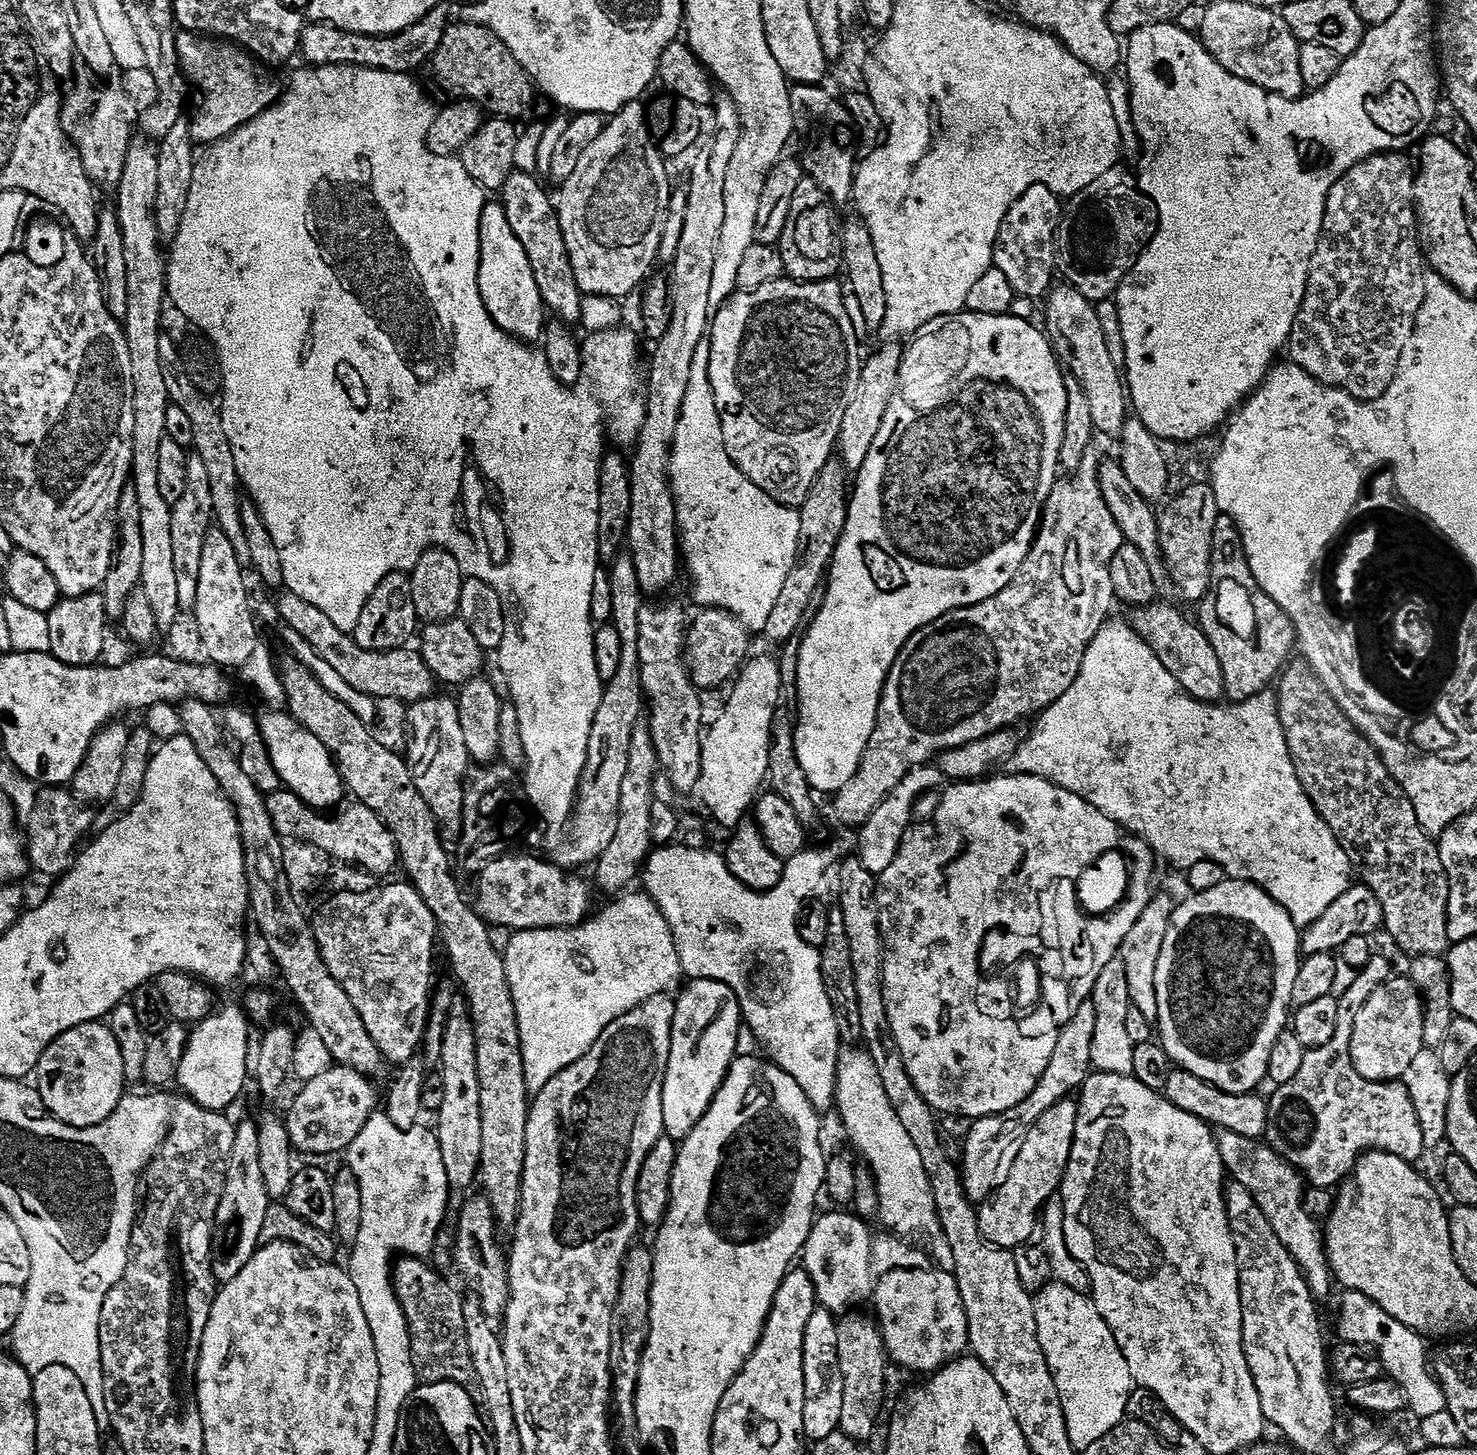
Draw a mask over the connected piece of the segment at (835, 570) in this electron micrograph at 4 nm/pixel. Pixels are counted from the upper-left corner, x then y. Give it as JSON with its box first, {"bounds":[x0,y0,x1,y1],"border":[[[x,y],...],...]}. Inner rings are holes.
{"bounds":[796,310,1066,793],"border":[[[965,310],[952,316],[934,318],[926,322],[926,326],[922,326],[920,331],[907,341],[904,348],[896,393],[894,398],[890,398],[886,418],[882,418],[882,426],[878,426],[878,438],[874,438],[874,446],[870,446],[866,462],[854,476],[846,526],[826,577],[824,601],[822,596],[819,601],[820,609],[818,604],[815,609],[816,617],[814,612],[811,617],[812,625],[810,620],[807,625],[808,633],[806,628],[803,633],[804,641],[800,644],[800,653],[796,656],[796,753],[798,762],[802,762],[802,770],[806,770],[808,785],[817,793],[840,792],[842,786],[846,786],[846,782],[854,778],[862,754],[870,742],[870,734],[874,734],[884,683],[905,642],[918,630],[942,618],[947,612],[981,604],[1006,590],[1006,586],[1010,586],[1012,579],[1019,574],[1020,567],[1030,554],[1032,543],[1036,541],[1044,503],[1050,498],[1062,472],[1060,451],[1066,426],[1065,373],[1060,361],[1056,359],[1056,352],[1052,349],[1052,342],[1047,335],[1041,329],[1039,332],[1030,321],[1016,315],[991,316]]]}

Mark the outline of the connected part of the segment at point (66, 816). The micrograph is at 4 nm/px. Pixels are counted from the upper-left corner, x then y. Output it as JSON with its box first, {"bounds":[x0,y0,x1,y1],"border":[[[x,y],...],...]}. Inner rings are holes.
{"bounds":[26,786,94,878],"border":[[[44,786],[39,789],[36,809],[27,821],[28,832],[26,828],[26,851],[31,867],[35,871],[37,868],[44,876],[59,878],[72,867],[74,853],[77,851],[76,843],[83,838],[84,828],[91,829],[94,824],[91,811],[84,810],[81,816],[80,811],[82,811],[81,805],[67,787]],[[79,820],[81,825],[76,824]]]}

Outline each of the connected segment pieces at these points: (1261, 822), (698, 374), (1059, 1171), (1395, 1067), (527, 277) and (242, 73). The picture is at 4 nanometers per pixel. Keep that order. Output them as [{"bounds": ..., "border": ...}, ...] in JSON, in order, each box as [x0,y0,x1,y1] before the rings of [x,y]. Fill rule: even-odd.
[{"bounds":[1011,619,1354,930],"border":[[[1109,619],[1107,624],[1103,624],[1096,637],[1088,644],[1082,670],[1078,678],[1074,678],[1074,686],[1070,686],[1070,690],[1066,690],[1066,694],[1062,694],[1058,702],[1054,702],[1039,713],[1035,721],[1036,729],[1028,738],[1026,736],[1023,739],[1017,752],[1012,756],[1011,771],[1022,776],[1037,776],[1049,780],[1062,786],[1062,790],[1070,790],[1070,794],[1078,794],[1078,798],[1090,802],[1094,810],[1106,814],[1106,818],[1119,824],[1125,833],[1145,840],[1163,863],[1165,860],[1180,870],[1187,870],[1194,862],[1213,860],[1216,865],[1222,866],[1229,879],[1250,881],[1266,890],[1266,894],[1270,894],[1270,898],[1274,898],[1274,902],[1278,902],[1278,906],[1282,906],[1286,914],[1290,914],[1297,928],[1301,930],[1308,928],[1318,918],[1322,918],[1322,914],[1326,914],[1326,910],[1330,910],[1330,906],[1334,906],[1334,902],[1338,902],[1338,898],[1342,898],[1342,894],[1346,894],[1348,888],[1353,887],[1354,869],[1346,850],[1342,850],[1329,824],[1318,815],[1316,804],[1310,802],[1310,798],[1302,790],[1302,782],[1298,782],[1296,767],[1290,758],[1286,734],[1282,730],[1282,722],[1276,709],[1276,692],[1272,690],[1259,692],[1249,700],[1229,703],[1227,705],[1229,708],[1223,708],[1225,705],[1220,702],[1207,704],[1195,700],[1180,685],[1178,678],[1174,678],[1174,674],[1170,674],[1170,670],[1166,670],[1166,666],[1158,662],[1154,650],[1146,646],[1143,638],[1132,629],[1131,623],[1127,619],[1116,619]]]},{"bounds":[668,350,800,633],"border":[[[704,350],[696,353],[696,360],[692,363],[692,369],[690,370],[690,384],[686,390],[682,414],[680,415],[680,421],[676,427],[674,442],[672,443],[672,457],[668,459],[668,478],[672,481],[672,497],[676,503],[676,526],[680,533],[682,560],[686,565],[686,570],[688,566],[688,572],[692,575],[693,598],[700,603],[699,607],[701,609],[721,608],[737,616],[748,628],[749,633],[763,633],[766,622],[770,619],[770,614],[774,614],[774,606],[778,606],[778,598],[782,594],[782,585],[786,582],[786,574],[790,574],[790,570],[796,565],[796,555],[800,552],[798,550],[798,542],[800,541],[800,513],[797,509],[787,508],[784,504],[778,503],[774,498],[766,495],[758,486],[754,486],[754,482],[750,482],[746,478],[746,474],[742,474],[742,470],[738,470],[738,466],[730,458],[730,454],[724,445],[722,422],[718,418],[714,394],[708,381],[708,353]]]},{"bounds":[978,1098,1079,1250],"border":[[[1069,1098],[1050,1106],[1042,1118],[1028,1127],[1022,1146],[1011,1157],[1004,1181],[978,1208],[980,1229],[992,1247],[1014,1250],[1020,1244],[1029,1243],[1035,1237],[1032,1236],[1035,1232],[1037,1235],[1038,1221],[1045,1204],[1050,1197],[1059,1193],[1060,1185],[1064,1182],[1079,1113],[1079,1103]]]},{"bounds":[1350,978,1425,1081],"border":[[[1409,978],[1388,980],[1358,1010],[1354,1034],[1350,1038],[1350,1058],[1354,1070],[1367,1080],[1399,1081],[1410,1070],[1410,1062],[1425,1048],[1423,1042],[1423,998]]]},{"bounds":[480,203,546,342],"border":[[[485,203],[480,219],[480,293],[490,318],[503,332],[525,342],[536,342],[543,337],[546,325],[544,299],[534,282],[530,258],[518,242],[518,234],[510,227],[503,203]]]},{"bounds":[176,30,277,145],"border":[[[180,30],[176,33],[176,50],[187,79],[193,85],[208,84],[200,92],[200,109],[190,120],[197,145],[220,143],[277,103],[276,80],[268,73],[271,71],[243,48],[226,40]]]}]

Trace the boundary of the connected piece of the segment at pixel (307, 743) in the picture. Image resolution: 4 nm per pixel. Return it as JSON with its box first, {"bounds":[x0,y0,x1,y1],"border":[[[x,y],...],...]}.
{"bounds":[258,711,346,810],"border":[[[287,711],[268,712],[264,717],[260,716],[258,736],[270,750],[270,762],[274,762],[274,770],[278,770],[281,785],[287,791],[298,794],[298,798],[302,798],[302,802],[306,802],[317,810],[332,810],[337,807],[335,804],[346,796],[346,789],[340,779],[340,771],[336,769],[336,762],[326,750],[326,746],[322,746],[322,742],[318,742],[318,738],[314,738],[314,734],[310,734],[310,730],[302,727]]]}

